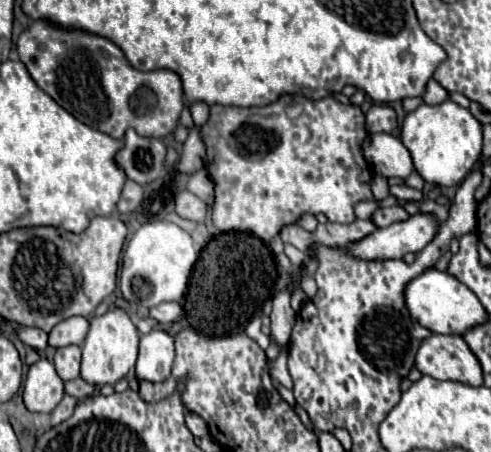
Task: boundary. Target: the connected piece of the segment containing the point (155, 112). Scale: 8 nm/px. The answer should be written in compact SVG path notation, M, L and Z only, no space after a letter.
M35 21L29 29L25 29L17 39L17 51L19 59L25 63L27 71L35 79L35 83L51 95L65 111L69 111L75 117L97 129L103 131L115 139L123 139L125 131L133 127L143 137L165 137L175 131L181 109L183 109L183 89L179 75L169 69L157 69L157 71L137 71L129 65L121 49L111 43L105 37L91 35L87 31L65 31L55 25L49 25L47 21Z

